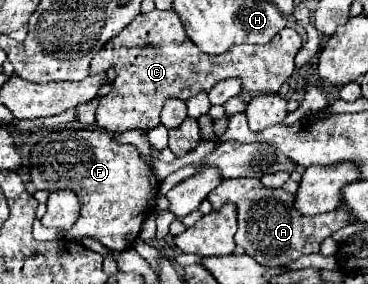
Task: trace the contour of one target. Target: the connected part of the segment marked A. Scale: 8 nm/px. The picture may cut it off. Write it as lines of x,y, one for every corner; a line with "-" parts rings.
230,179
222,181
210,195
208,201
212,209
222,209
224,203
234,203
238,209
238,231
236,231
236,245
244,247
246,255
254,257
260,265
266,267
280,267
296,261
302,255
318,253
320,245
326,237
334,235
338,229
350,223
350,215
344,207
322,213
318,217
304,217
294,207
294,195
286,193
284,189
268,189
260,183
260,179

